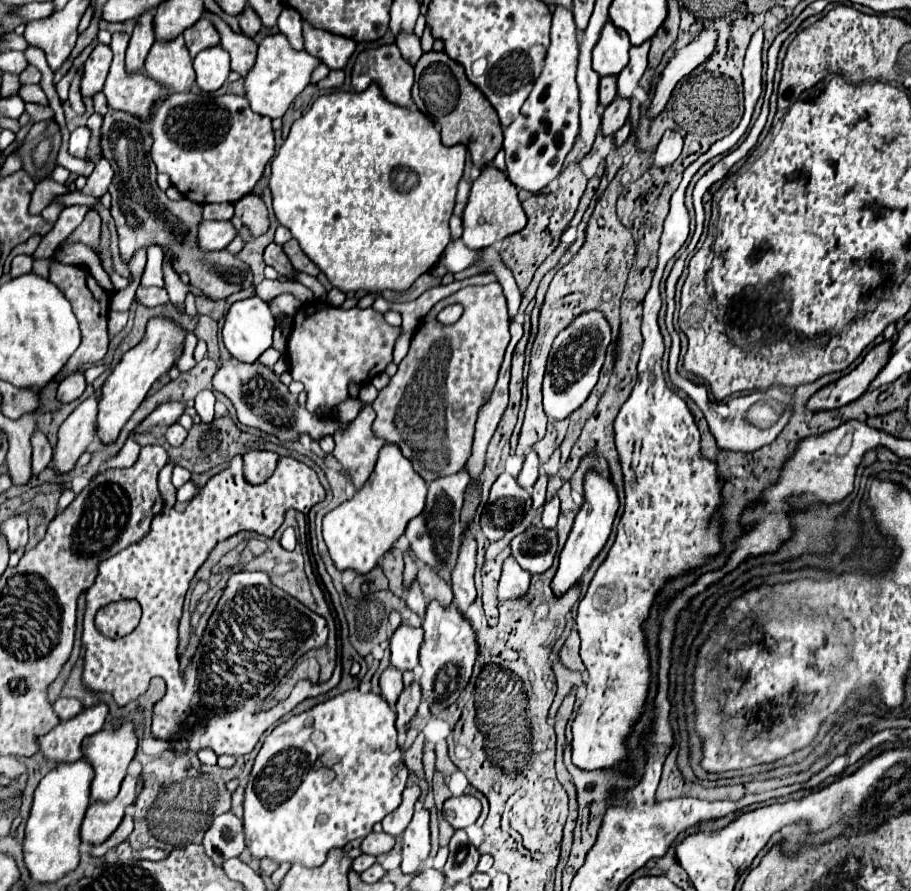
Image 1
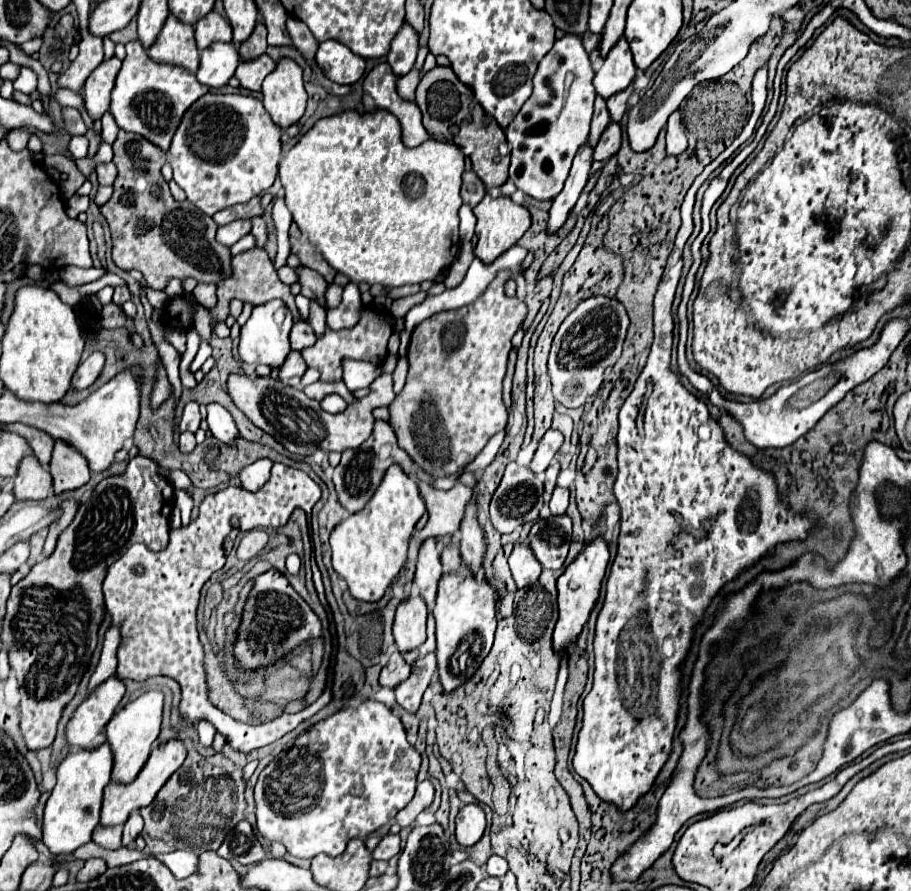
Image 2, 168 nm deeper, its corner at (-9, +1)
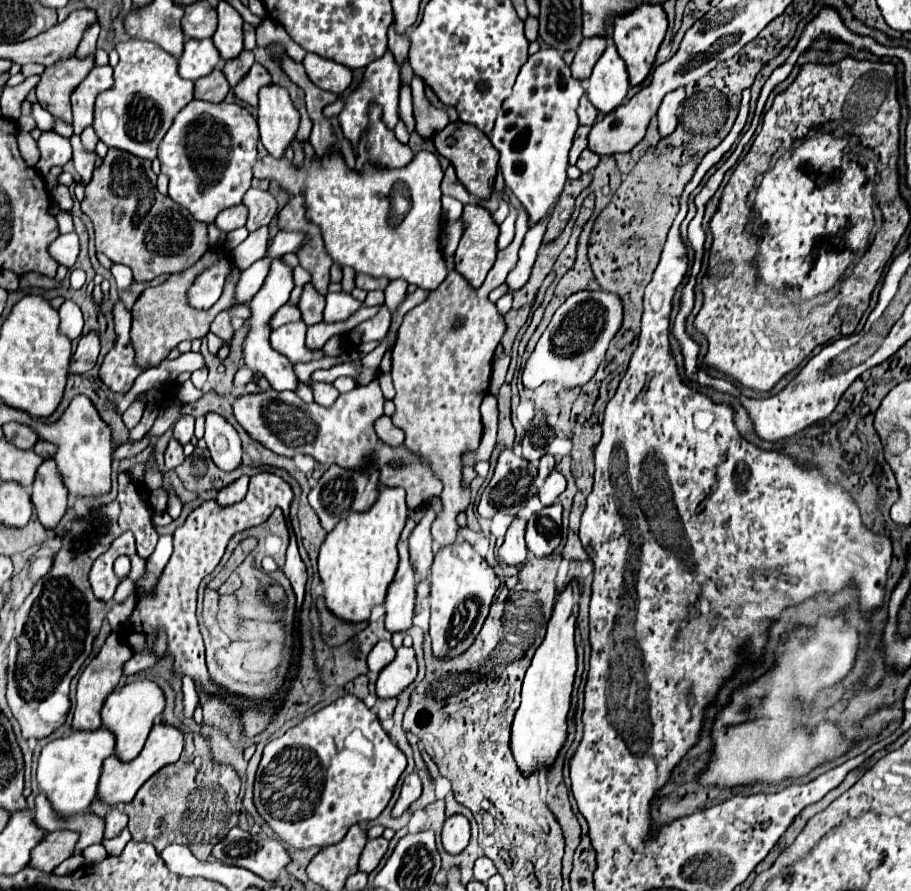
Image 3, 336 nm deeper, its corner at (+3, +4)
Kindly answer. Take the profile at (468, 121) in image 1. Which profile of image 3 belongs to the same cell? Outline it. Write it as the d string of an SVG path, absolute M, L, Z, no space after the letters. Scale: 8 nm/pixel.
M447 124L443 130L433 134L433 144L441 156L453 162L459 182L463 182L463 186L471 194L475 194L477 198L487 198L491 194L498 170L499 152L491 144L487 134L477 130L475 124Z

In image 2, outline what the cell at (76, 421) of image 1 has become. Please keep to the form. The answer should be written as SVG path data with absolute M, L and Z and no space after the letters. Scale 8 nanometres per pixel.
M55 441L53 455L49 461L49 473L53 477L55 495L75 491L89 481L89 467L73 447L63 441Z

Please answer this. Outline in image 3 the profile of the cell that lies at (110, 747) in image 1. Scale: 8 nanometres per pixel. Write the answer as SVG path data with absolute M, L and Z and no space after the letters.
M137 680L125 684L105 700L101 710L101 720L103 720L103 728L113 732L115 736L115 756L119 760L133 760L143 750L153 720L163 712L163 706L165 706L165 696L161 688L151 680Z

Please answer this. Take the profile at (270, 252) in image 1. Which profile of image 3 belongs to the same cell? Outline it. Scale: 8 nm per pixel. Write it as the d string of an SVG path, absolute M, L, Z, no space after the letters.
M307 282L303 286L303 292L301 292L301 300L299 300L299 308L301 308L301 314L303 314L303 322L307 326L311 324L317 324L321 322L323 318L323 308L325 308L325 296L321 296L311 282Z

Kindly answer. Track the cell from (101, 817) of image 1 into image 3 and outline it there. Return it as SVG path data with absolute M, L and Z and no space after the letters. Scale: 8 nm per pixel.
M157 722L145 742L145 748L141 750L141 754L131 760L131 762L121 762L119 758L115 756L109 756L105 762L103 762L103 772L101 772L101 778L99 778L99 788L97 788L97 800L107 804L107 806L117 806L117 804L127 804L135 798L137 790L157 772L161 770L163 766L167 764L173 764L179 760L181 756L181 750L183 750L183 734L175 728L175 726L169 726L169 724L163 724L163 722Z

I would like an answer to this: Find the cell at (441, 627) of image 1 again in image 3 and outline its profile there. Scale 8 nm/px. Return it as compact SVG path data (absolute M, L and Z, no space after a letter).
M453 544L441 548L435 554L431 566L431 626L429 636L433 642L433 656L437 660L451 660L461 656L477 638L487 612L493 600L495 590L499 588L499 578L493 568L473 552L473 548L463 544Z

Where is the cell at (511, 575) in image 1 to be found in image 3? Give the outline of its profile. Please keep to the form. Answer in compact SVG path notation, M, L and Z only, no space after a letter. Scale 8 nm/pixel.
M515 518L505 534L505 542L499 548L499 558L509 566L519 566L527 560L525 546L525 520Z

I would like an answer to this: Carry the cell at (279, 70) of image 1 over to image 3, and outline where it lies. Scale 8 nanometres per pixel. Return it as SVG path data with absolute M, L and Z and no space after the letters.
M267 84L259 90L259 132L261 142L273 156L283 156L299 128L299 112L293 106L287 88Z

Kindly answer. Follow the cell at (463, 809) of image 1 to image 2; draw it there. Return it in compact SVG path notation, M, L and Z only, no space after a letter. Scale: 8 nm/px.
M471 803L461 807L455 823L457 823L457 829L455 829L457 843L463 847L473 847L485 831L485 813L477 803Z

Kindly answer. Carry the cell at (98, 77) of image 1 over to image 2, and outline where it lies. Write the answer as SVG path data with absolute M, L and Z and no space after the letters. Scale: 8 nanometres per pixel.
M117 57L103 61L85 81L85 109L93 121L99 121L109 109L109 95L115 85L115 77L121 69Z

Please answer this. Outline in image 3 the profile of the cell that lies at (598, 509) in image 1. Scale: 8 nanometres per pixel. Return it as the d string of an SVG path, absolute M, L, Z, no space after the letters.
M573 580L561 592L557 592L555 606L551 620L547 624L547 634L537 648L531 666L525 674L523 690L521 690L521 706L515 714L511 726L511 748L513 758L523 774L531 774L541 766L553 764L557 758L565 734L567 734L567 712L571 702L571 688L577 670L577 656L575 656L575 622L579 614L579 600L581 600L581 584Z

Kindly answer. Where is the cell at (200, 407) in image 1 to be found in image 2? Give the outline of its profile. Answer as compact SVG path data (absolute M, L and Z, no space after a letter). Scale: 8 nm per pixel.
M217 403L207 405L207 421L209 421L209 427L211 427L211 435L227 447L233 445L241 437L239 431L237 431L237 425L233 423L231 413Z

